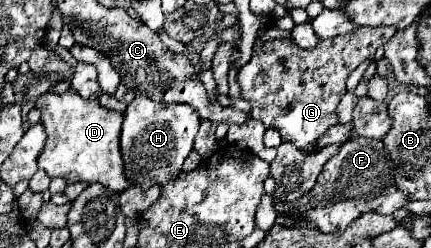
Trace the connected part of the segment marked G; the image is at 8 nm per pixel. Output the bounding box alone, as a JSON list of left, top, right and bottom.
[237,26,393,152]

